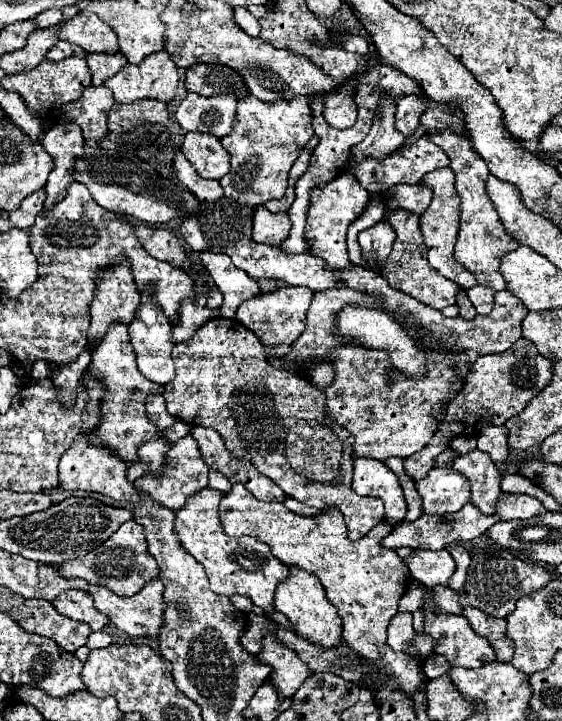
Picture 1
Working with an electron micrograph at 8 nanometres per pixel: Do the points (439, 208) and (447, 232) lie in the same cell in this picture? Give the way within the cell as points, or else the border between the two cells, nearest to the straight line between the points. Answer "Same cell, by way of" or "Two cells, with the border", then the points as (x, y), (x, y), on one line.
Same cell, by way of (450, 221)

